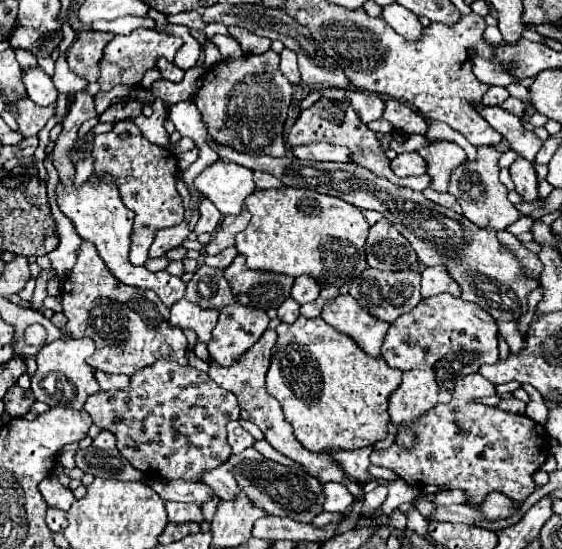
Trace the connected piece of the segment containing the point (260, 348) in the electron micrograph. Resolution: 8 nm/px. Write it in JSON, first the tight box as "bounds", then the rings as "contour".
{"bounds":[208,329,362,497],"contour":[[[266,329],[264,335],[258,339],[258,343],[254,343],[248,351],[244,351],[242,357],[236,363],[232,363],[230,367],[220,367],[218,363],[214,363],[210,359],[208,361],[208,367],[210,367],[208,377],[212,381],[216,381],[216,385],[220,385],[222,389],[228,389],[228,391],[232,391],[236,395],[238,405],[240,405],[240,417],[254,423],[254,425],[258,425],[260,431],[264,433],[266,441],[276,451],[280,451],[282,455],[286,455],[292,461],[300,463],[310,475],[318,477],[320,481],[344,483],[354,497],[362,497],[360,485],[354,485],[348,479],[344,479],[344,471],[326,453],[312,453],[312,451],[302,447],[302,443],[292,435],[292,427],[288,427],[288,423],[284,423],[284,413],[280,411],[280,403],[276,403],[276,399],[272,399],[266,393],[266,371],[268,371],[268,365],[270,365],[270,349],[274,347],[274,343],[276,343],[276,329]]]}

